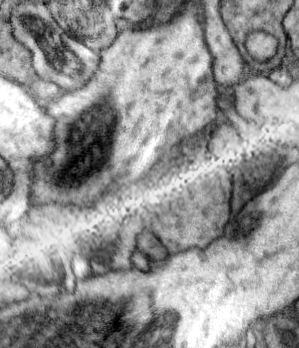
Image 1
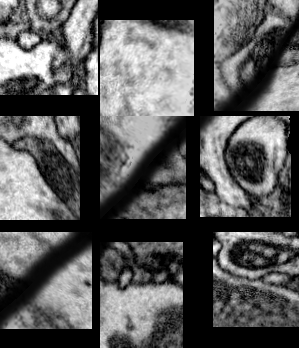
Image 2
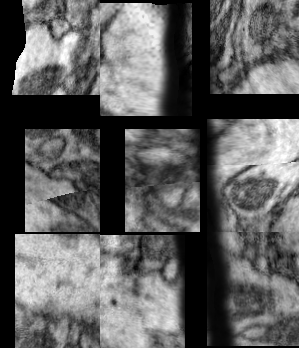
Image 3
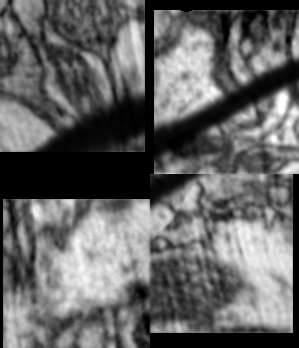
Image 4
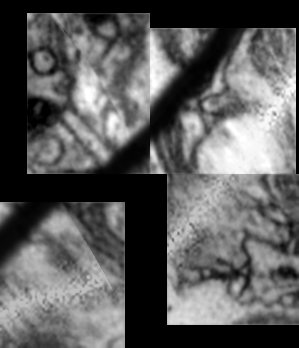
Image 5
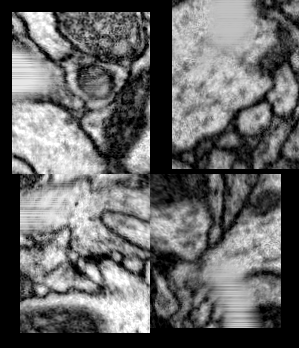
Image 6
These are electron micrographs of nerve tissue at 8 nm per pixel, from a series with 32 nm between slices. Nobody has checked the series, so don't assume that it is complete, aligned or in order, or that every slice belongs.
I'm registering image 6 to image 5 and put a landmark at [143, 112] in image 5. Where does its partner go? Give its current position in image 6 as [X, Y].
[247, 66]

